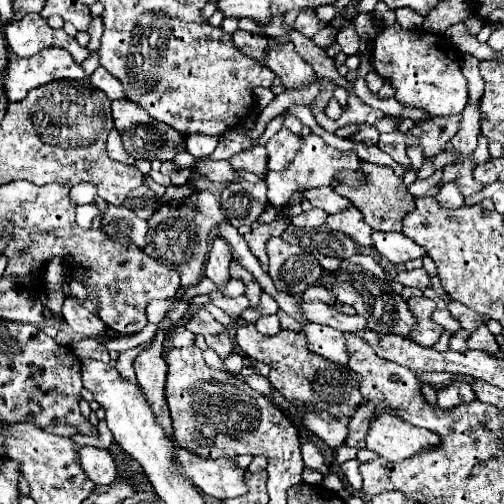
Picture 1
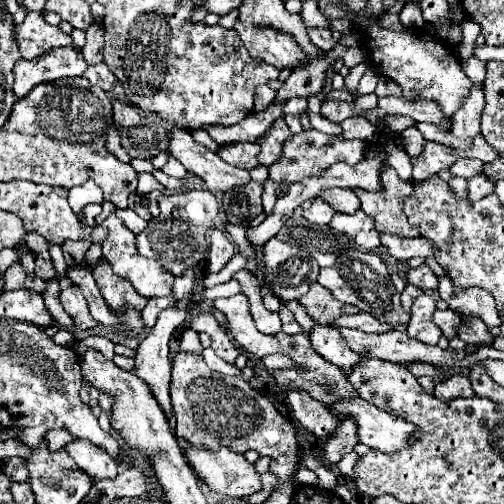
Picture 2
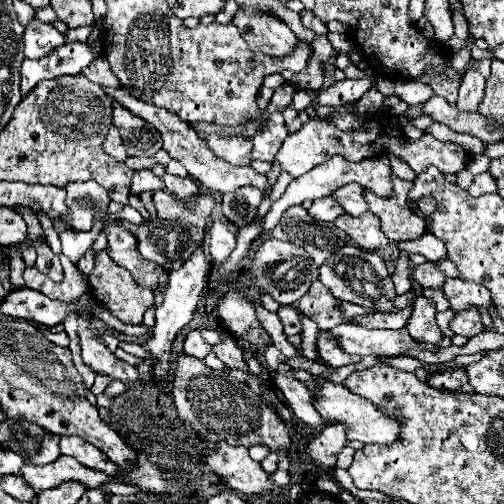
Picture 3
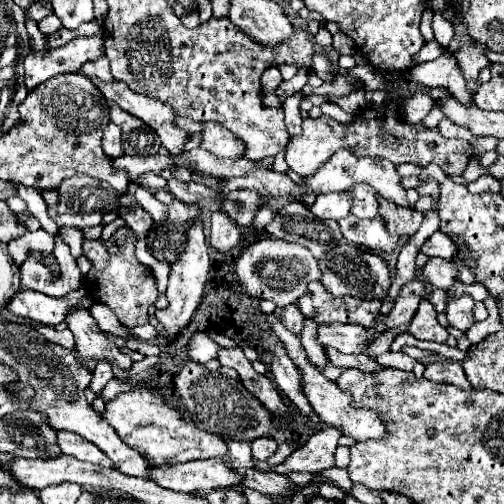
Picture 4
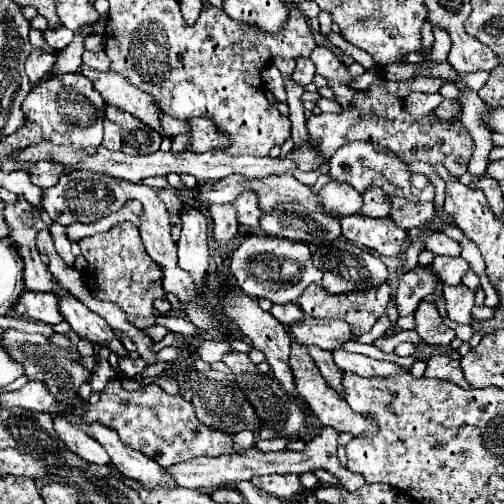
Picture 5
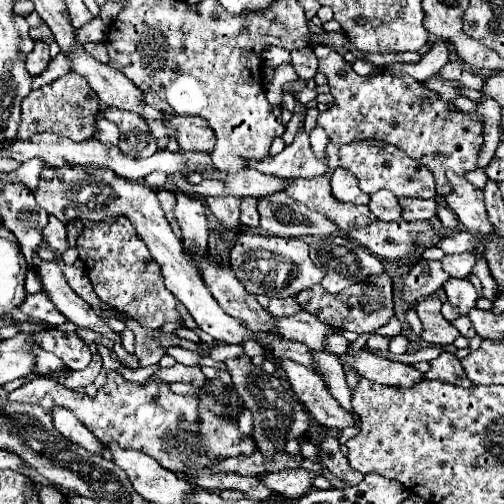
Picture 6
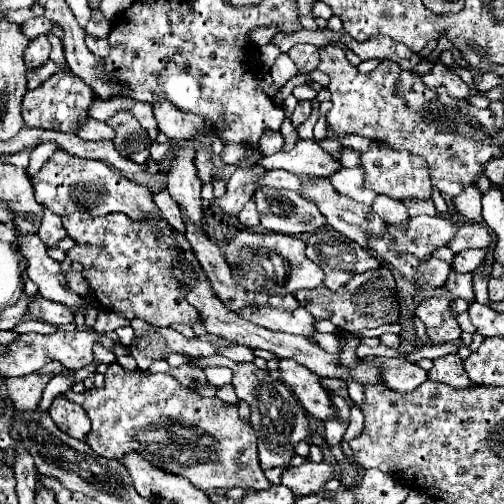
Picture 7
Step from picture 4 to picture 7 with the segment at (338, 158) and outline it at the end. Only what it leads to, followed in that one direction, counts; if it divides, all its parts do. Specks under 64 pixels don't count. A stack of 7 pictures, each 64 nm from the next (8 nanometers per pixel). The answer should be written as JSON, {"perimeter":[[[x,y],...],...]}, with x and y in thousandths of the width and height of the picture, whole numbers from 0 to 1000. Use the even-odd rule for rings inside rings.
{"perimeter":[[[738,282],[726,302],[714,302],[714,329],[722,337],[722,369],[742,377],[746,385],[766,385],[786,397],[802,393],[857,393],[857,357],[849,329],[833,310],[821,310],[813,302],[794,302],[782,298],[774,286],[754,286]],[[730,313],[742,313],[730,325]]]}

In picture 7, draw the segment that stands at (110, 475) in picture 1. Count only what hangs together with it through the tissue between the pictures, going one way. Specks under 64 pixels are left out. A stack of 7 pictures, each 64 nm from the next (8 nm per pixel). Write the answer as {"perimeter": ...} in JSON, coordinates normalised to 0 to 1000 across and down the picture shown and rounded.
{"perimeter":[[[115,786],[115,790],[107,790],[107,798],[103,798],[95,817],[99,817],[103,833],[111,837],[111,845],[123,857],[131,857],[135,865],[143,865],[151,873],[167,873],[171,877],[179,833],[175,833],[171,817],[155,802],[143,802],[131,790]]]}

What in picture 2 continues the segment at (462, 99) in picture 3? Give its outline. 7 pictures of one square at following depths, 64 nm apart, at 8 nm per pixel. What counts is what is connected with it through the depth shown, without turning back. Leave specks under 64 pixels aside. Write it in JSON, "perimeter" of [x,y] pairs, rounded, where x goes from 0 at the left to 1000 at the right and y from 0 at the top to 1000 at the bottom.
{"perimeter":[[[933,175],[929,194],[917,214],[897,230],[897,270],[940,278],[952,266],[952,226],[960,214],[960,183],[952,175]]]}

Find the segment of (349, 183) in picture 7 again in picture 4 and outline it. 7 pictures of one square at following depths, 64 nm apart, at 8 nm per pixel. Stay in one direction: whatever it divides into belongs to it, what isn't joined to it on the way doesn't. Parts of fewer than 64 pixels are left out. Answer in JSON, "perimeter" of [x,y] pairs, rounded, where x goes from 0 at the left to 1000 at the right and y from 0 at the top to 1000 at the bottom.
{"perimeter":[[[659,381],[647,389],[631,389],[615,421],[635,437],[647,433],[675,437],[694,425],[694,409],[698,409],[698,389],[690,389],[690,381]]]}

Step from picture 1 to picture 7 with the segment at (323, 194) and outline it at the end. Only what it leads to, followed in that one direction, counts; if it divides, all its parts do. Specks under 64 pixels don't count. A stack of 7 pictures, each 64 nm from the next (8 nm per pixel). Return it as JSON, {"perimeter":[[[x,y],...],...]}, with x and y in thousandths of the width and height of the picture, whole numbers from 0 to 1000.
{"perimeter":[[[750,385],[742,405],[738,405],[738,417],[766,440],[766,444],[806,444],[806,437],[813,433],[810,429],[810,417],[798,401],[790,397],[778,397],[774,389],[762,389],[762,385]]]}

